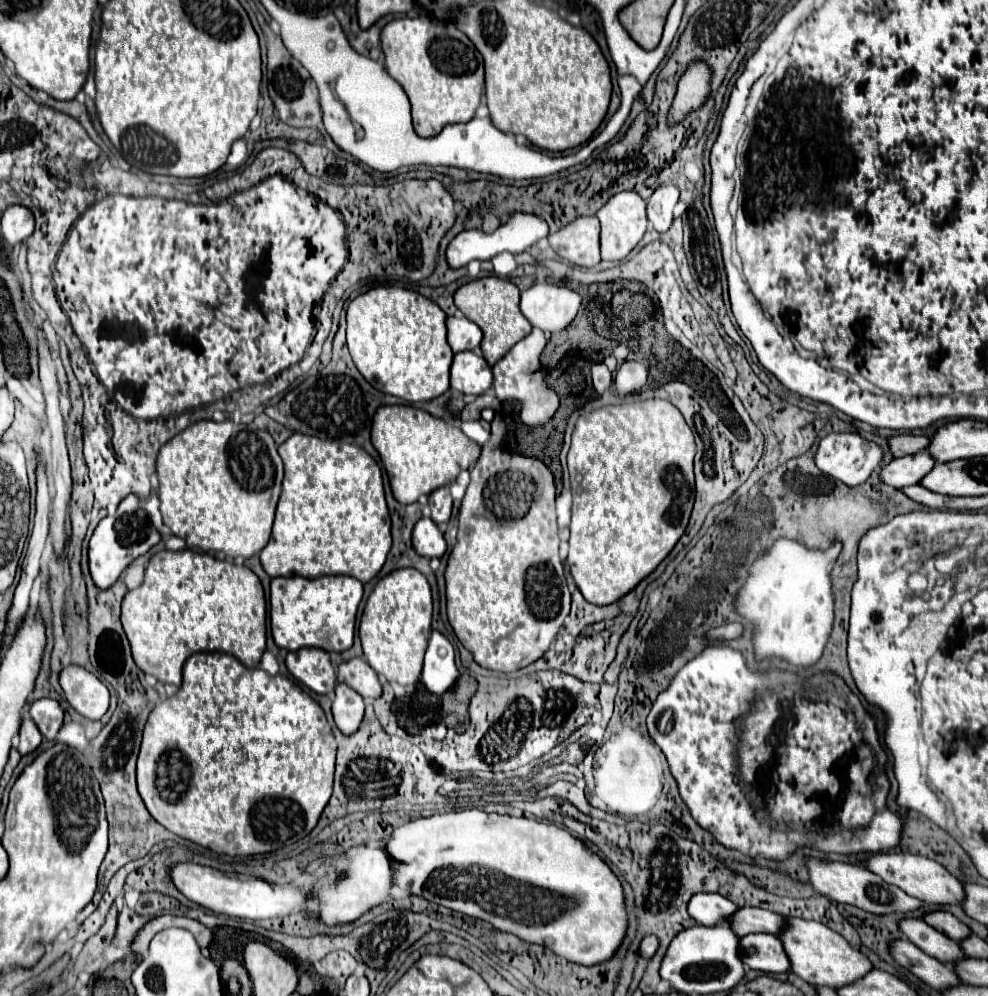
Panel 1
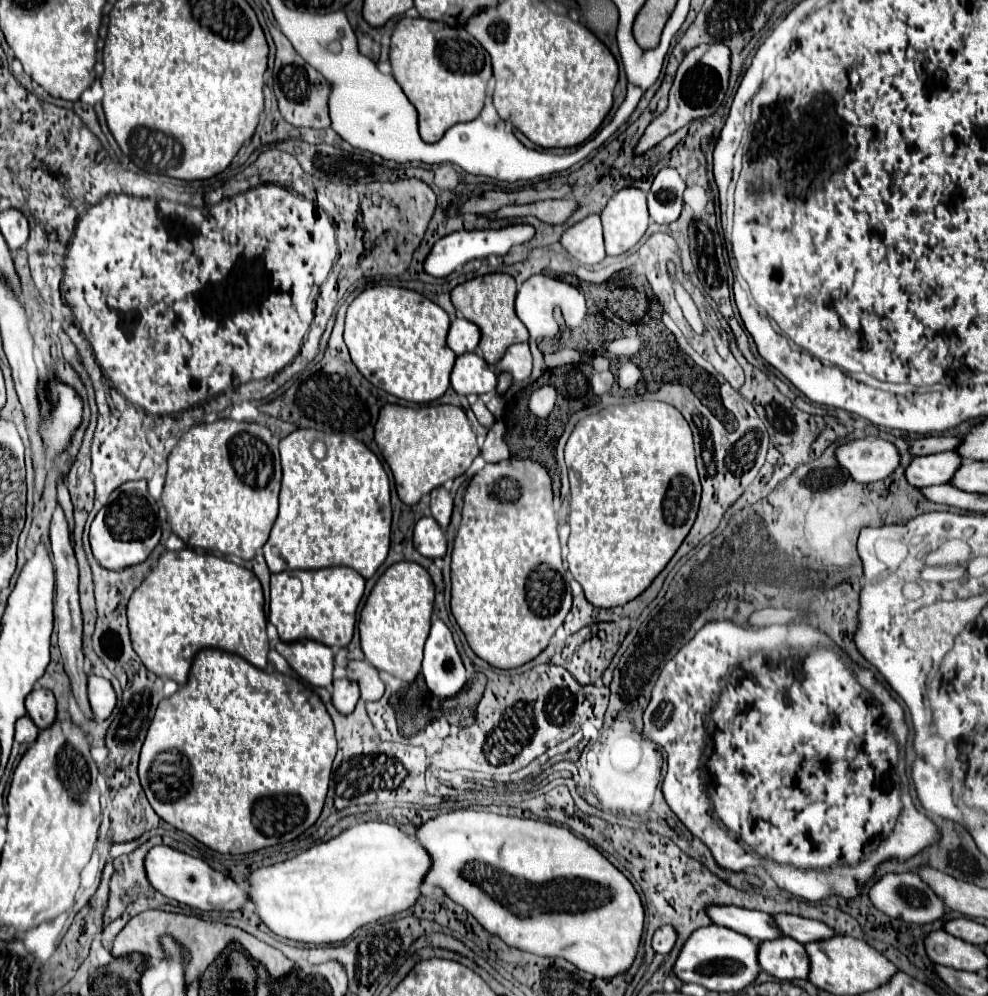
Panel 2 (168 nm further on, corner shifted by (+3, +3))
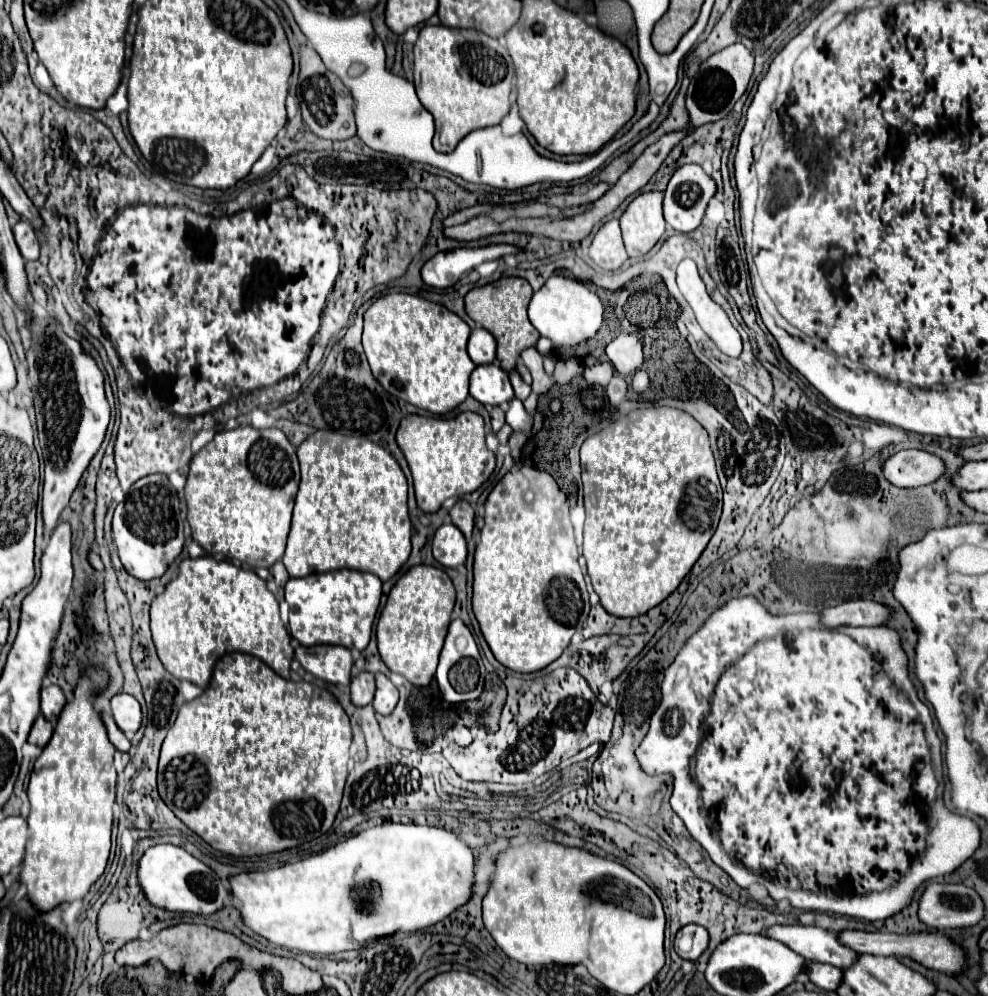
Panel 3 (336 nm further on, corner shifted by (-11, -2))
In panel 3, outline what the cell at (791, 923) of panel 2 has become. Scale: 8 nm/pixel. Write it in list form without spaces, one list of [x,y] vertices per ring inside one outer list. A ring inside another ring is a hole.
[[[844,930],[838,932],[838,942],[848,946],[858,954],[878,954],[878,956],[912,956],[916,962],[926,968],[958,974],[964,970],[964,950],[956,946],[950,938],[940,934],[882,934],[882,932],[860,932],[860,930]]]

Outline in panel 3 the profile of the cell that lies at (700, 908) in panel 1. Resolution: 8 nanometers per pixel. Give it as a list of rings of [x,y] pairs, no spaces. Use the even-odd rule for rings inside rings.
[[[774,924],[764,930],[764,936],[786,944],[790,950],[794,950],[810,962],[826,962],[838,968],[848,968],[848,964],[854,964],[858,956],[850,948],[838,944],[834,932],[816,926]]]

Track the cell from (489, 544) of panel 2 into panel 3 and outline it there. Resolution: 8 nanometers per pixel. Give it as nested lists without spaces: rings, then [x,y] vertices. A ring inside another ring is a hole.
[[[514,464],[488,494],[484,510],[484,528],[474,552],[474,616],[494,658],[502,666],[514,672],[542,670],[564,652],[590,610],[566,494],[548,472]]]

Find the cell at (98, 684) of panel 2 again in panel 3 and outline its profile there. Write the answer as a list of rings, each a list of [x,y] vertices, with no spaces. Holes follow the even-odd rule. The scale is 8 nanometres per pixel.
[[[118,692],[112,700],[110,700],[110,708],[114,714],[114,720],[118,724],[118,728],[124,734],[134,734],[140,726],[142,720],[142,712],[140,712],[140,704],[134,696],[126,694],[126,692]]]

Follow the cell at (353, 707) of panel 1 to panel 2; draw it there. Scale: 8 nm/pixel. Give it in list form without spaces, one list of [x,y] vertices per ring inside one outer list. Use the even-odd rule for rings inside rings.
[[[336,679],[334,681],[334,691],[332,691],[332,703],[334,707],[348,715],[354,711],[356,703],[358,703],[358,697],[360,697],[360,691],[358,691],[358,683],[350,681],[350,679]]]

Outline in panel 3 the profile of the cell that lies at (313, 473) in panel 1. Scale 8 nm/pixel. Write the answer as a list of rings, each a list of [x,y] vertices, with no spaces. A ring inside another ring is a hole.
[[[318,430],[298,446],[300,460],[300,490],[294,502],[292,530],[288,536],[286,554],[282,558],[292,578],[302,578],[328,570],[362,570],[376,574],[382,582],[392,578],[410,554],[410,518],[406,506],[406,476],[398,462],[382,446],[364,440],[364,436],[342,436],[338,432]]]

